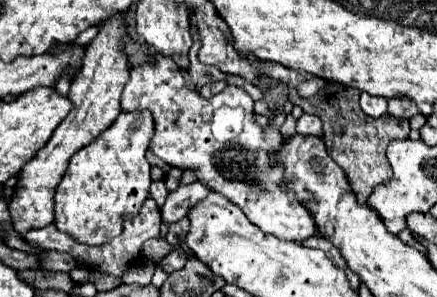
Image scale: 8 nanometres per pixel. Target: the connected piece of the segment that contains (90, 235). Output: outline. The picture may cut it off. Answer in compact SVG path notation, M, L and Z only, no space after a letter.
M133 111L133 113L121 113L113 125L103 131L91 145L79 149L57 185L55 193L55 227L63 233L67 233L77 243L85 245L103 245L109 243L113 237L117 237L123 231L123 221L127 215L137 215L143 207L145 199L149 197L149 161L145 159L147 145L153 137L153 119L149 111Z

